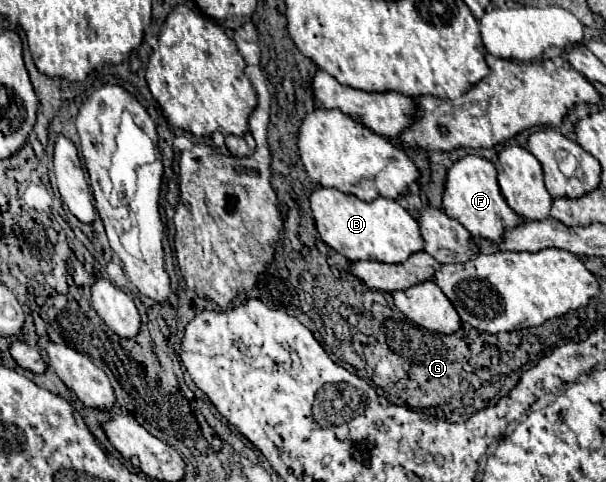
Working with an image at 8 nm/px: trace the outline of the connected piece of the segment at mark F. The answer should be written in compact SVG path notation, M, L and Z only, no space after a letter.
M467 155L453 163L453 167L447 171L447 183L445 183L445 195L443 195L443 211L457 219L471 235L477 235L481 239L489 239L499 243L503 239L503 233L507 229L515 229L519 225L525 225L525 219L519 217L505 201L499 183L497 183L497 169L491 161L475 155Z

